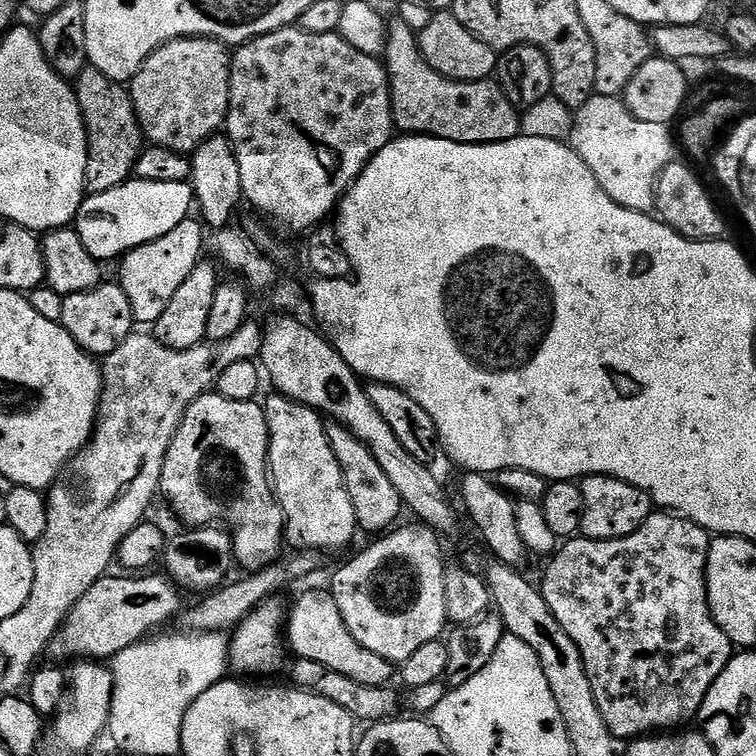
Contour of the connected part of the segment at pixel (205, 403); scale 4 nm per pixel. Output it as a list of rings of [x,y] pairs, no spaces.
[[[205,394],[199,396],[194,403],[189,406],[186,414],[172,441],[170,450],[166,454],[166,462],[162,466],[162,478],[160,479],[160,492],[162,496],[172,503],[172,508],[176,511],[176,516],[184,524],[189,524],[189,529],[199,530],[201,528],[218,528],[228,533],[232,537],[232,554],[237,565],[240,564],[249,573],[255,574],[279,561],[280,543],[285,543],[284,534],[284,512],[280,508],[280,503],[276,500],[276,491],[272,489],[272,478],[268,475],[268,417],[265,409],[259,408],[256,402],[234,402],[228,398],[222,398],[219,394]]]

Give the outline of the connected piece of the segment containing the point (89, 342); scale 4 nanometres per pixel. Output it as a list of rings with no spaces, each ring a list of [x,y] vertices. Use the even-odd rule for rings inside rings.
[[[101,282],[90,291],[64,297],[60,323],[81,350],[93,358],[111,356],[112,352],[118,350],[118,346],[122,346],[122,342],[126,342],[126,338],[134,332],[130,298],[126,298],[126,294],[116,282]]]

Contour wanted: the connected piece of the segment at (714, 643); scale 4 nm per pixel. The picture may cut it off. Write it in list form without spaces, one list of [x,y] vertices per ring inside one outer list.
[[[656,510],[645,520],[644,525],[634,534],[630,534],[621,540],[586,540],[573,538],[559,545],[558,551],[551,557],[548,569],[544,572],[544,581],[539,581],[540,593],[544,596],[546,606],[550,608],[550,614],[558,618],[558,626],[566,630],[570,636],[570,642],[578,648],[578,654],[584,663],[586,678],[590,680],[590,690],[594,692],[594,702],[598,702],[598,710],[602,714],[602,722],[615,736],[617,741],[631,742],[637,738],[643,738],[649,734],[659,733],[661,730],[676,730],[687,720],[697,719],[702,702],[710,690],[710,686],[722,674],[722,670],[728,665],[734,655],[734,646],[722,634],[722,630],[712,621],[712,611],[708,605],[708,545],[709,533],[699,528],[694,522],[683,520],[681,516],[665,514]]]

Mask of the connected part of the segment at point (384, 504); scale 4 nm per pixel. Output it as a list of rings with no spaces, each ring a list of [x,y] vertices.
[[[339,426],[329,427],[328,441],[338,458],[338,466],[344,475],[344,485],[350,494],[350,502],[354,506],[357,529],[361,533],[387,533],[397,523],[395,520],[399,518],[400,512],[402,513],[398,490],[394,490],[390,478],[386,478],[386,474],[378,466],[378,462],[370,454],[368,447],[362,442],[358,442],[356,438],[348,433],[348,429]]]

